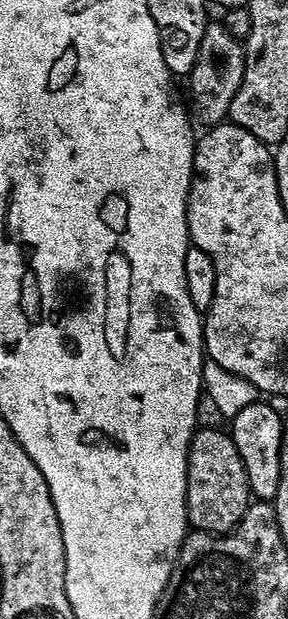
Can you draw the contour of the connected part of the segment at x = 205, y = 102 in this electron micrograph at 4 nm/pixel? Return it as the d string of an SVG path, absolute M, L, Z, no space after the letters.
M215 20L208 23L202 34L197 63L187 78L195 110L198 116L207 122L206 125L218 125L230 115L229 108L235 104L235 98L245 76L245 53L242 41L235 40L223 25Z

